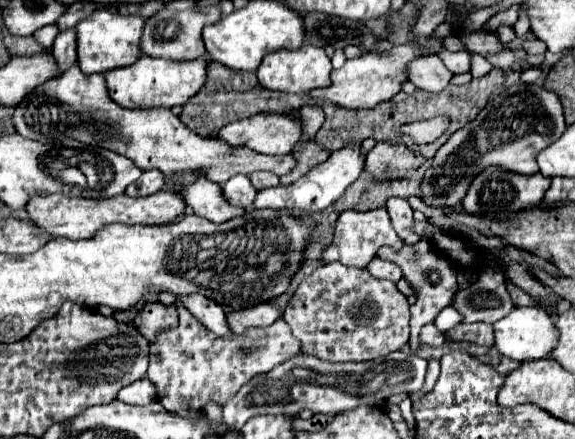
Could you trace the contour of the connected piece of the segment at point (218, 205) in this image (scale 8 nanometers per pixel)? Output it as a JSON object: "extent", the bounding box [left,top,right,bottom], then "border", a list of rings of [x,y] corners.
{"extent":[181,177,245,223],"border":[[[201,177],[193,185],[183,187],[181,191],[185,203],[193,209],[195,215],[205,217],[213,223],[221,223],[239,215],[245,215],[245,209],[241,207],[231,207],[223,195],[221,195],[221,185],[211,183],[209,179]]]}

